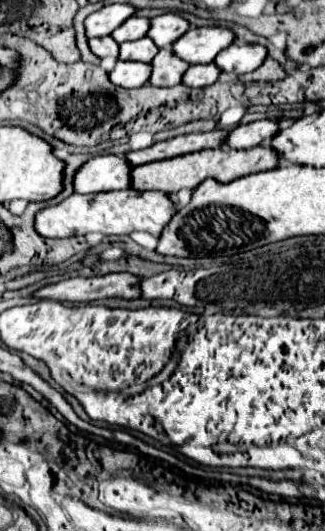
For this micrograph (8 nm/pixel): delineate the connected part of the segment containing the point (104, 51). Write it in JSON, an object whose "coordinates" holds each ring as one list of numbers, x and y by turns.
{"coordinates":[[97,37,97,39,89,39,89,49,99,57,119,57,119,45,111,39,111,37]]}

